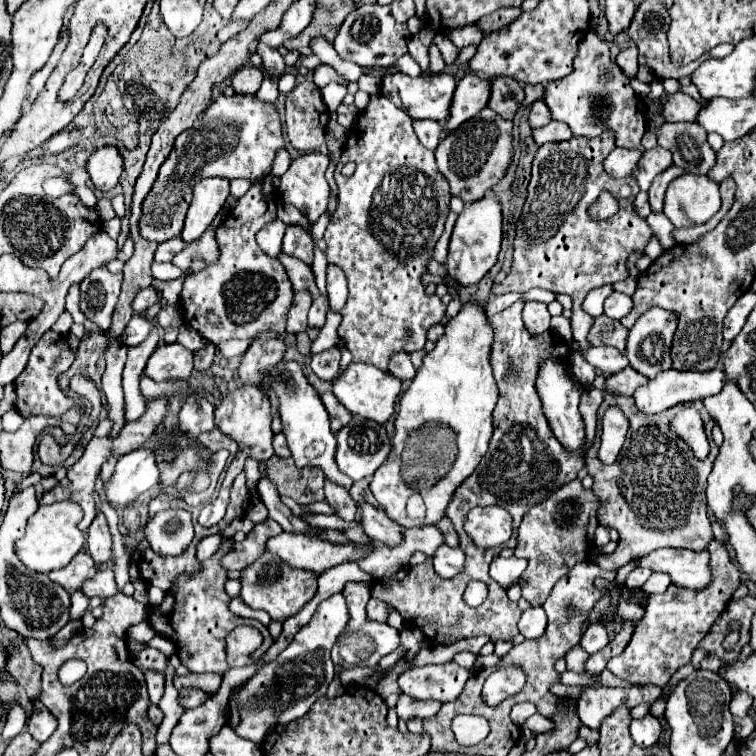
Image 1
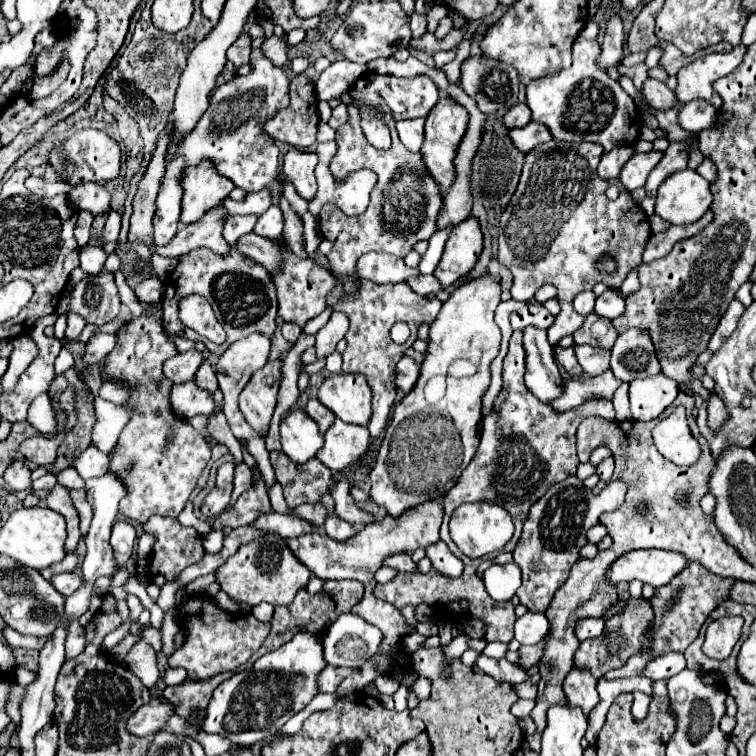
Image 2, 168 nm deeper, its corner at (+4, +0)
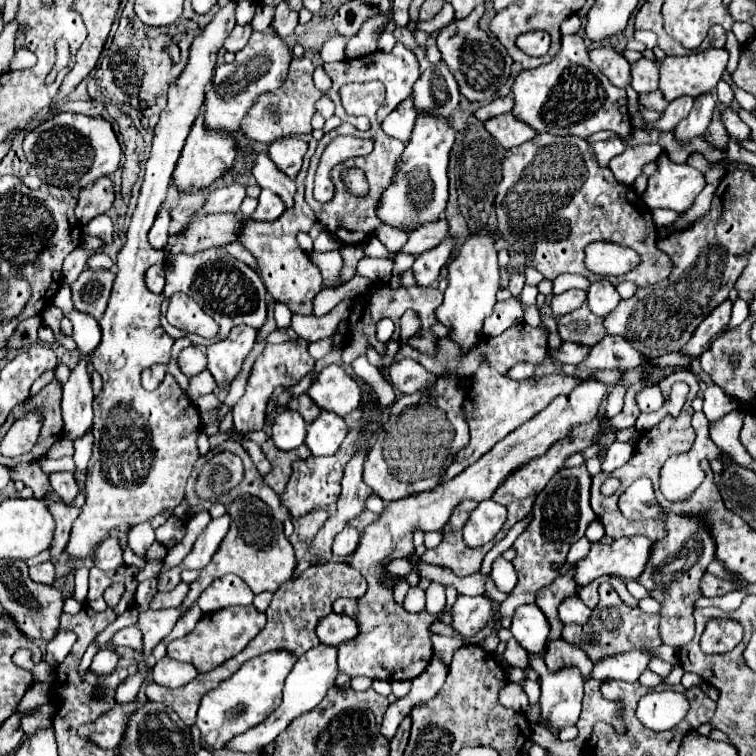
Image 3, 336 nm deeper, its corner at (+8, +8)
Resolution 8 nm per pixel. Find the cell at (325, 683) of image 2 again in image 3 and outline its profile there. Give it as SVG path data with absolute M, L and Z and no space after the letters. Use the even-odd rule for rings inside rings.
M318 644L314 648L310 648L292 668L292 672L288 674L286 682L284 682L284 698L280 708L276 708L264 722L260 722L260 726L236 736L236 740L232 740L232 744L228 744L230 750L240 750L246 754L252 754L256 750L262 750L266 744L270 744L296 716L310 712L312 708L316 708L322 698L326 696L328 688L334 686L338 674L338 666L336 666L336 648L330 644Z

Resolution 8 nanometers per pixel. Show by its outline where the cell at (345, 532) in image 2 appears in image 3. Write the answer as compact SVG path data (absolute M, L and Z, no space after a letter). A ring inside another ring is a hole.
M348 526L344 528L344 532L340 532L340 536L336 536L334 540L334 546L332 546L332 552L336 558L350 558L354 554L354 550L358 548L358 540L360 540L360 534L356 528Z

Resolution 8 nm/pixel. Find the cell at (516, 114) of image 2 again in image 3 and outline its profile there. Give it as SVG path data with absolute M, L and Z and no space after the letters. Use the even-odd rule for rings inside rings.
M502 96L502 98L496 98L496 100L492 100L490 104L478 108L478 110L474 112L474 116L484 122L484 120L488 120L488 118L492 118L492 116L506 114L506 112L510 112L510 110L512 110L512 98L510 98L510 96Z

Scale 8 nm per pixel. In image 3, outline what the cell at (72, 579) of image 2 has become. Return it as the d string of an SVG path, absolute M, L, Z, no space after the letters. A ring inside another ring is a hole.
M42 562L38 566L30 568L30 578L40 584L52 584L54 582L54 564L52 562Z

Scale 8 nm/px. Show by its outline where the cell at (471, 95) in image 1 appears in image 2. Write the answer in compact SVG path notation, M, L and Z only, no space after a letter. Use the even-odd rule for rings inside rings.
M450 96L440 98L436 108L432 108L432 112L426 118L426 138L424 138L420 152L424 156L424 162L428 164L428 172L432 172L432 176L436 176L436 180L440 180L440 186L444 190L452 182L452 176L456 176L454 168L452 168L452 156L456 154L456 144L460 144L460 138L466 132L468 120L470 120L468 110L464 110L462 104L458 104Z

